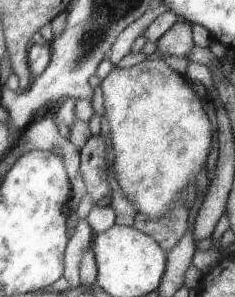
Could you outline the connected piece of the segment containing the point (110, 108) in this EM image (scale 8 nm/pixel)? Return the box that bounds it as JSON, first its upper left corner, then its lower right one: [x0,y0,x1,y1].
[101,59,210,219]

